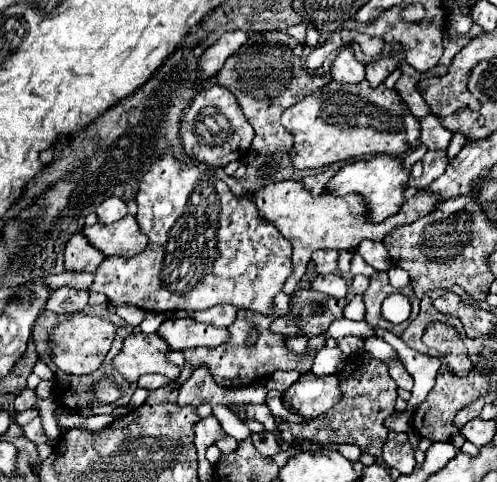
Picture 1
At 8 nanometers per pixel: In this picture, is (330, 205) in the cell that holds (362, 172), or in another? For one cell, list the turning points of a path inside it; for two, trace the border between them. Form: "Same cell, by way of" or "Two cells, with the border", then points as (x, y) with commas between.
Two cells, with the border (326, 193), (334, 194), (338, 197), (345, 197), (350, 194), (361, 195), (362, 199), (366, 200), (368, 209), (370, 209), (368, 219), (371, 221)

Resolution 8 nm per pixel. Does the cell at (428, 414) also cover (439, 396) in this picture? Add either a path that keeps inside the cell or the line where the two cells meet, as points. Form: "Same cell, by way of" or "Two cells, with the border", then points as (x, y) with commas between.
Same cell, by way of (435, 406)

